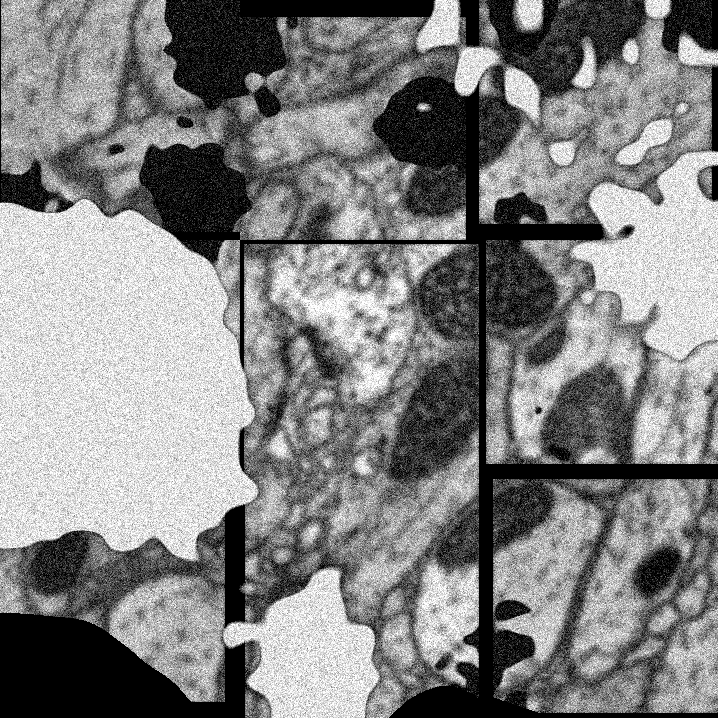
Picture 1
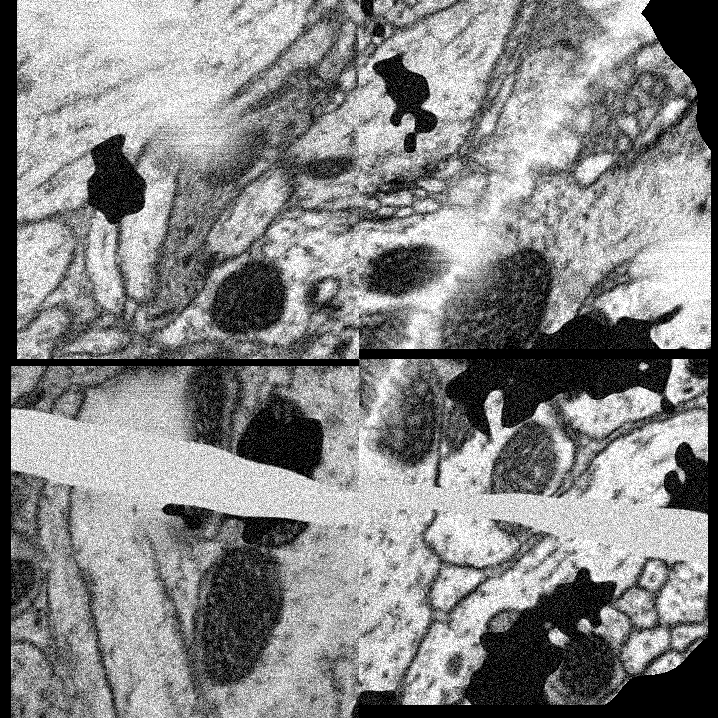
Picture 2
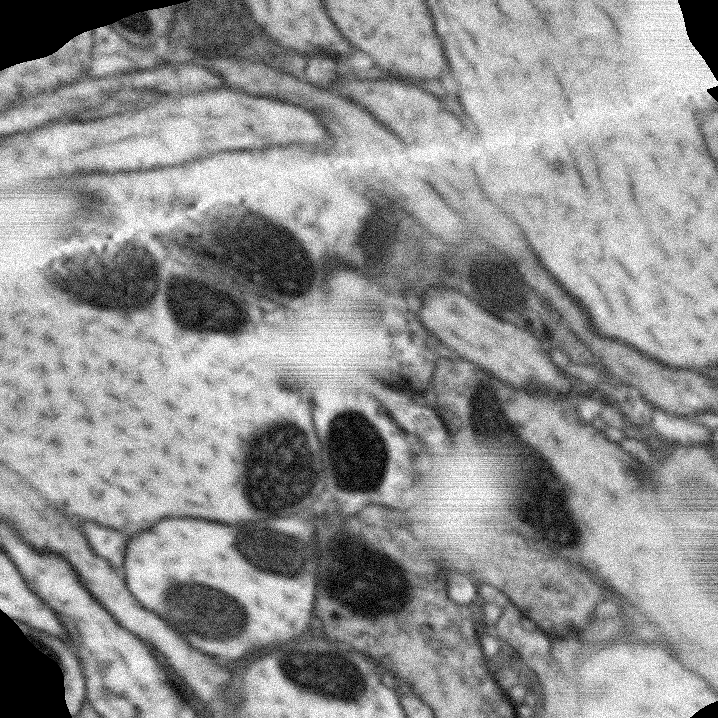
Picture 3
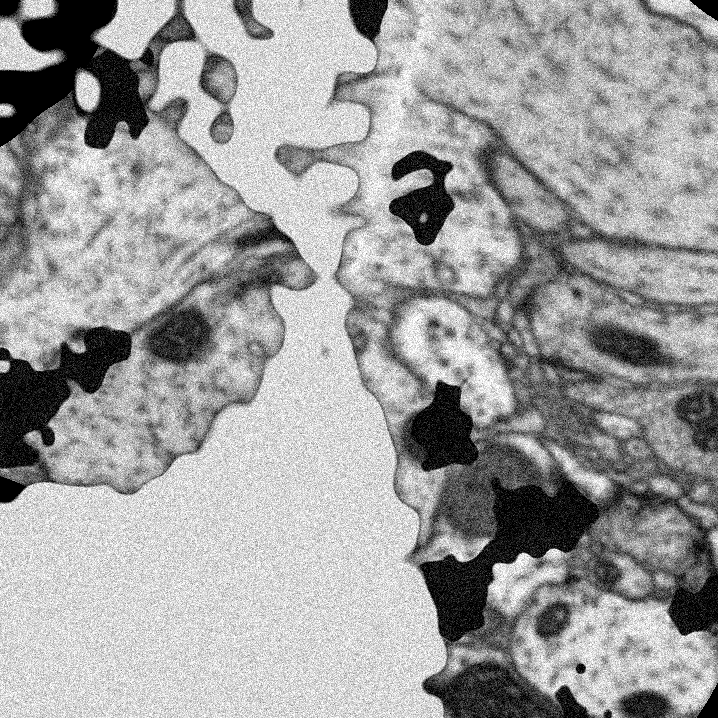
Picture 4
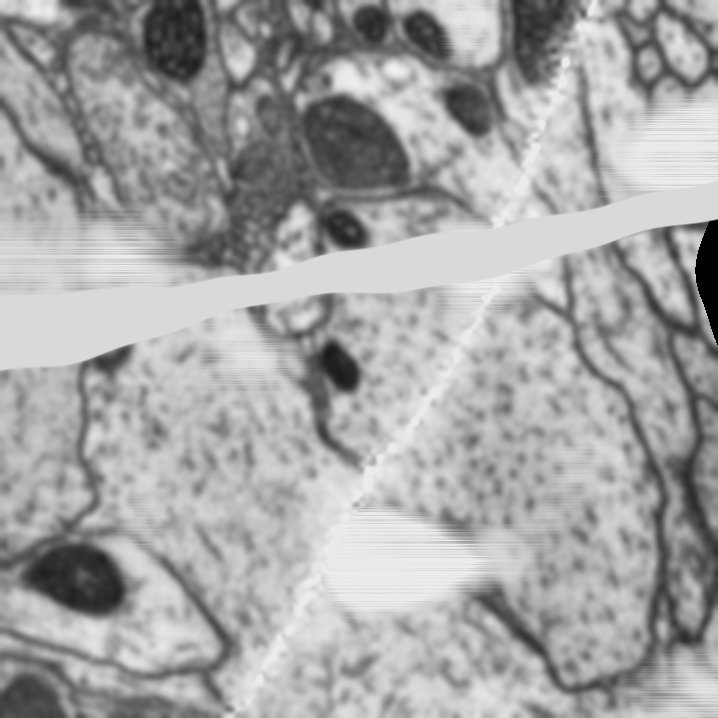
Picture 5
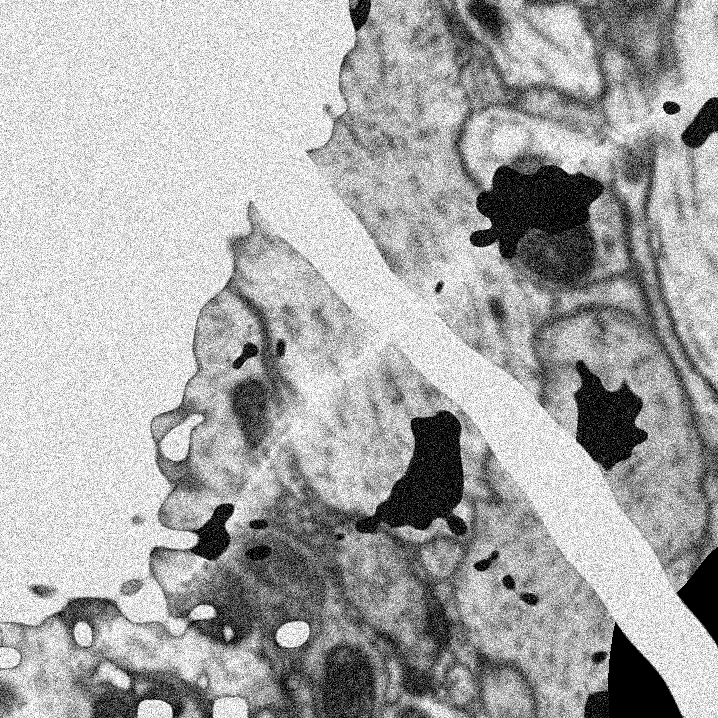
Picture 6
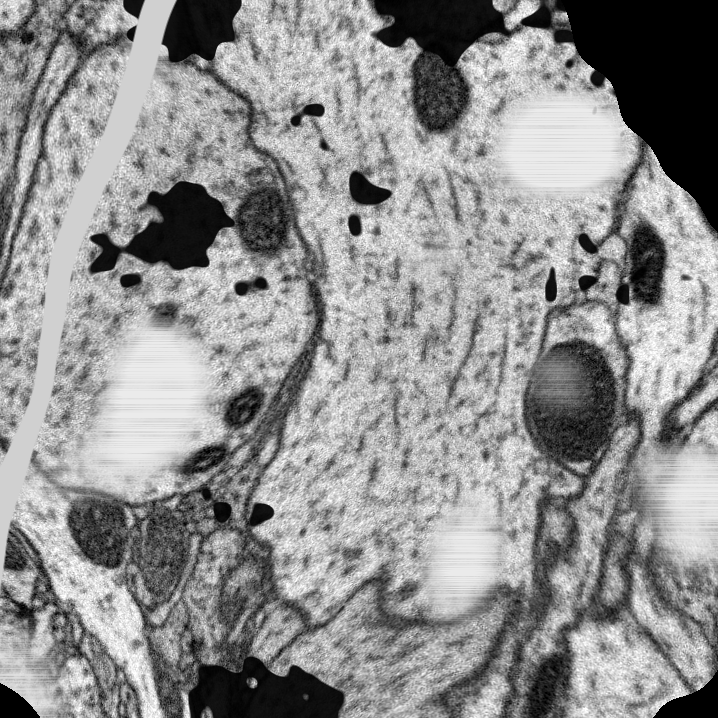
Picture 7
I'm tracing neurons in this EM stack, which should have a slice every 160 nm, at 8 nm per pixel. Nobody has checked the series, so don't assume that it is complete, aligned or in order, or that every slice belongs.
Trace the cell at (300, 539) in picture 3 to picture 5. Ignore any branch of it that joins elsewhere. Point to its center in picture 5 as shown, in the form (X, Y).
(367, 123)

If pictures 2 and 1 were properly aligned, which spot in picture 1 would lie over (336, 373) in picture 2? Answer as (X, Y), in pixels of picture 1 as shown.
(428, 250)

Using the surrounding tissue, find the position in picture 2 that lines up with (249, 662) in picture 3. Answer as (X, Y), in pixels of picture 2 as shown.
(574, 417)

